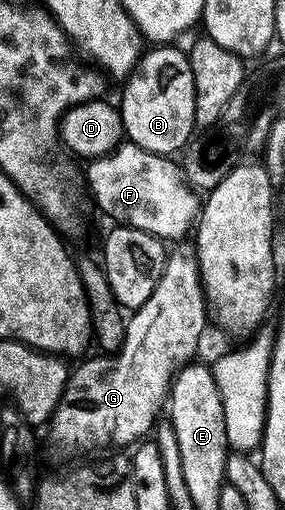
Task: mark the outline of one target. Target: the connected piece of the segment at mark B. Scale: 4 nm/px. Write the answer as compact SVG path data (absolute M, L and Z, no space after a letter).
M160 44L152 51L145 53L137 61L131 74L127 75L124 86L124 95L118 101L120 119L124 125L124 132L127 141L136 146L141 146L144 150L149 150L152 154L162 154L165 156L175 155L187 147L193 137L192 130L197 129L196 117L194 116L194 72L188 63L188 55L182 49L175 50L175 45Z

